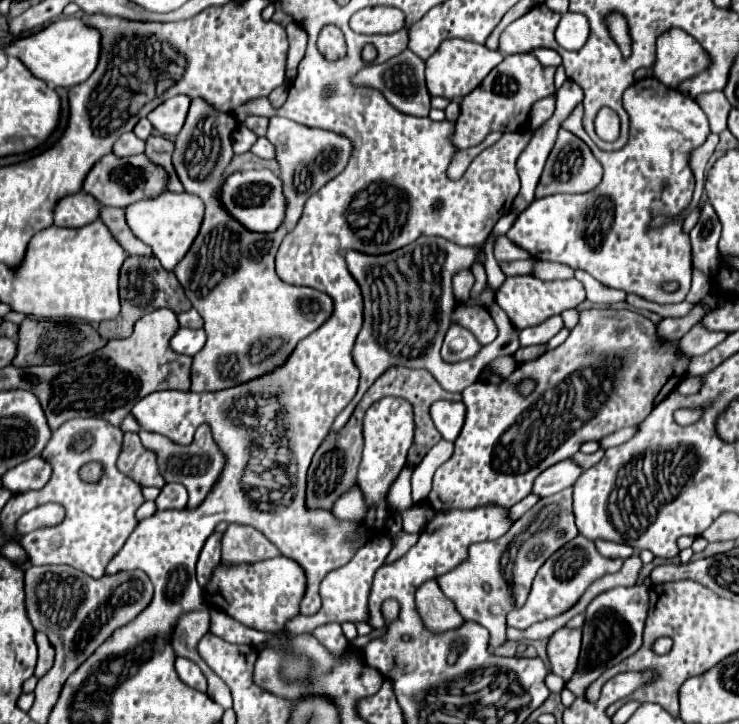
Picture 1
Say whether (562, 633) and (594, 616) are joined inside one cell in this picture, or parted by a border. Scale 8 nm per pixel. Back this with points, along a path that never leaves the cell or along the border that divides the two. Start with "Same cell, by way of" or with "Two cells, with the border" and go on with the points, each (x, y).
Two cells, with the border (566, 681), (571, 679), (571, 676), (575, 674), (577, 669), (578, 659), (580, 656), (582, 646), (582, 628)

